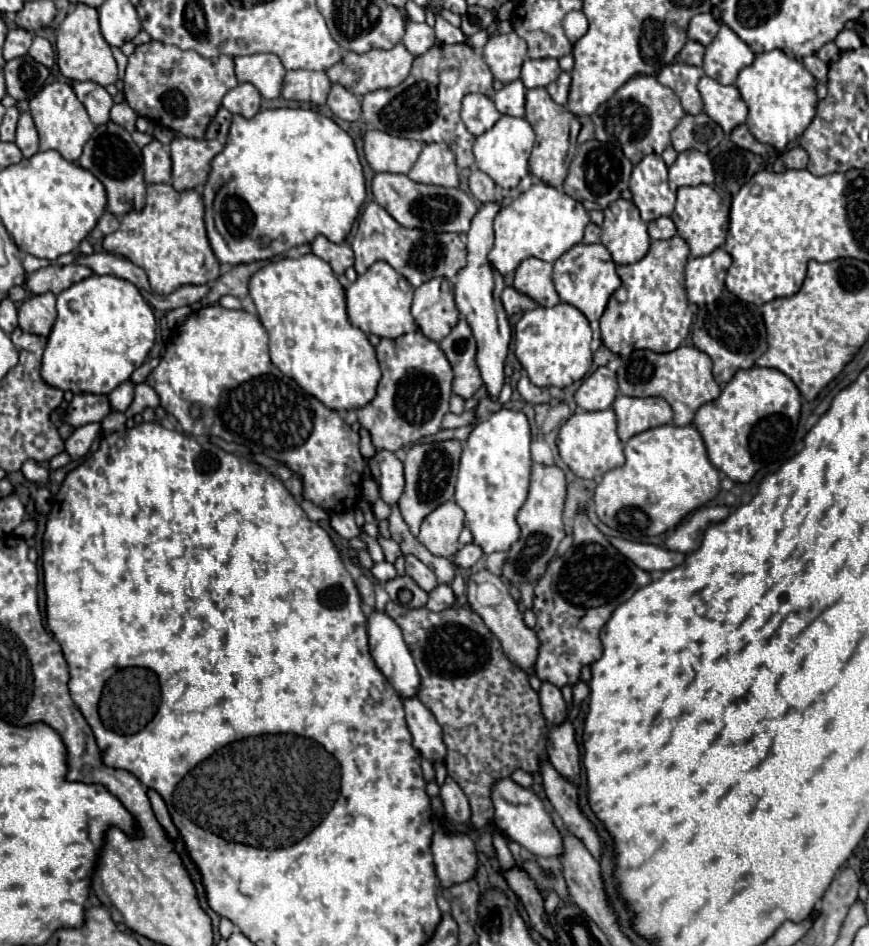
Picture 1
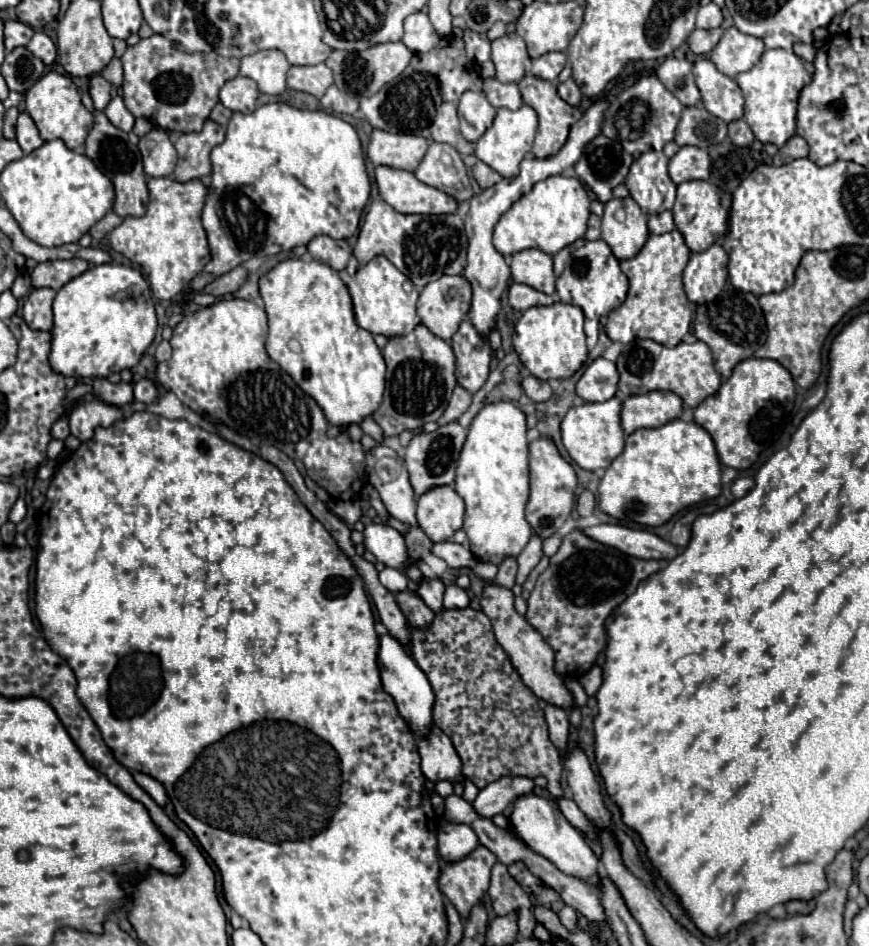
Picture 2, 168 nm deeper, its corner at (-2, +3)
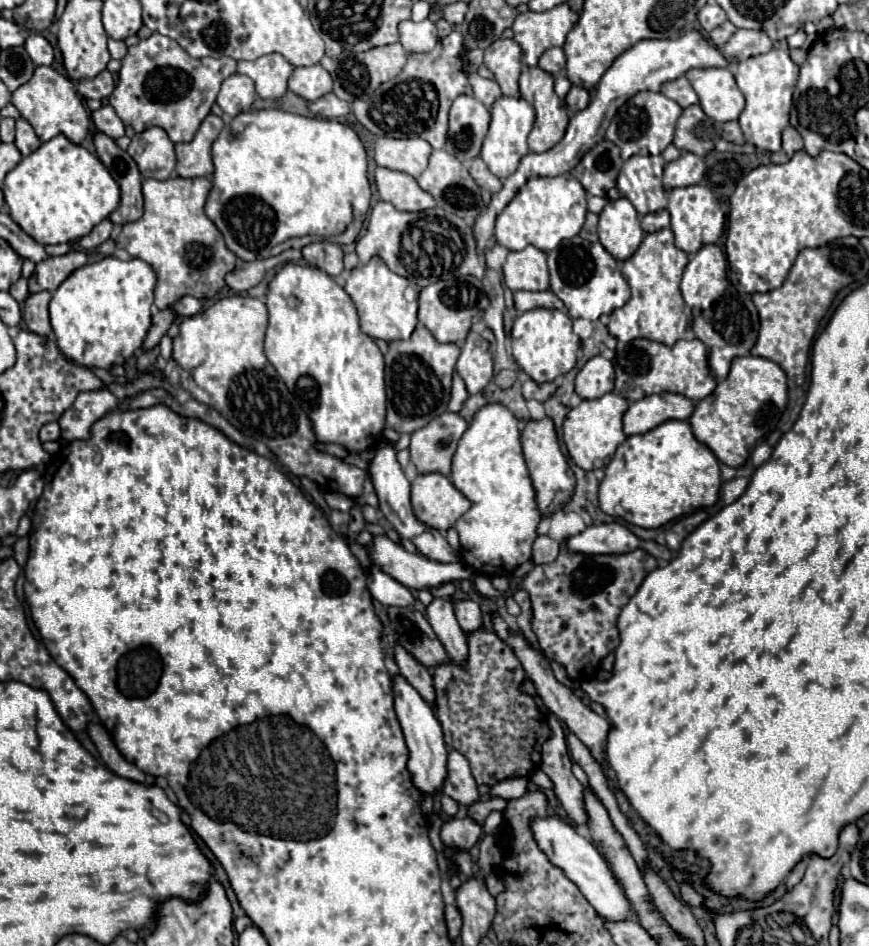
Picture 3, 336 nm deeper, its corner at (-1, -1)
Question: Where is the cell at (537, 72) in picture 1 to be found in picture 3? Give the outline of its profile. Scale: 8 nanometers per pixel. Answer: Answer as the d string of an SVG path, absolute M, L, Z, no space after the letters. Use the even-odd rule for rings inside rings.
M552 47L548 49L542 57L540 57L540 63L538 67L550 75L558 75L560 71L564 71L566 67L566 57L564 57L564 51L560 47Z

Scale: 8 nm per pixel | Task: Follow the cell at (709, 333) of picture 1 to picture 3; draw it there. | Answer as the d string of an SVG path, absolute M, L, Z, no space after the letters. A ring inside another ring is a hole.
M728 287L726 293L716 301L714 307L694 317L692 331L708 347L708 361L710 361L710 369L714 377L718 381L724 381L728 377L732 359L750 355L750 349L756 345L758 331L760 331L760 319L752 303L752 297L748 293L738 293L734 287Z

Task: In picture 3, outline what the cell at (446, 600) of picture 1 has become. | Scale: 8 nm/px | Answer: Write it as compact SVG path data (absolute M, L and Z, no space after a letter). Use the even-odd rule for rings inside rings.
M456 599L454 613L456 613L456 619L464 631L474 631L482 625L480 607L470 599Z

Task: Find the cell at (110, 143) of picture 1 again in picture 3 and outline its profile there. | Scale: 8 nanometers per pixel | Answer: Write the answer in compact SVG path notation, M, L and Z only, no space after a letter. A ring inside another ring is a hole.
M104 133L94 135L96 157L104 163L110 175L120 185L120 205L110 215L110 221L116 225L124 225L130 221L138 221L144 213L142 199L142 175L136 167L136 161L116 145L116 141Z

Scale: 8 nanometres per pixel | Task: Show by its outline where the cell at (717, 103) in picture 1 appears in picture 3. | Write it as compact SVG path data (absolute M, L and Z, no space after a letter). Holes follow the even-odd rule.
M728 67L690 69L686 77L692 83L700 105L708 117L720 123L740 117L744 109L744 95L740 93Z

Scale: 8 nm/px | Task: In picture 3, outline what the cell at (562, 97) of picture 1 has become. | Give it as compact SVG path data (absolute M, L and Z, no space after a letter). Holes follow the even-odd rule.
M572 85L572 89L568 91L568 95L566 95L564 101L566 101L570 113L578 113L578 111L582 111L582 109L588 105L590 95L588 95L588 91L586 91L584 87L576 87L576 85Z

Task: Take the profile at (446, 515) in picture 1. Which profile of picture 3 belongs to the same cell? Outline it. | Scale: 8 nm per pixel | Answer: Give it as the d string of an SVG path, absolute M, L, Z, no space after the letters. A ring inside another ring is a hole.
M440 473L418 475L412 483L412 509L424 525L446 533L460 515L470 509L470 501Z

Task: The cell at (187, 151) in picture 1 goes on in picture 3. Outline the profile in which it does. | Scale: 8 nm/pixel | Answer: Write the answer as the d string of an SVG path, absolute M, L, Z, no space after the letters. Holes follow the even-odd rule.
M208 115L196 137L190 143L176 143L176 155L178 155L178 163L176 163L176 175L178 177L206 177L214 171L212 159L210 159L210 147L214 143L214 139L218 137L218 133L222 131L224 123L220 117L216 115Z

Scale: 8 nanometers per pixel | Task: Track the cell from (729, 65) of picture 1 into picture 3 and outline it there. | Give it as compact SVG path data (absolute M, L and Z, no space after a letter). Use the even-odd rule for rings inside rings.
M738 29L732 39L718 47L722 51L722 55L728 59L730 65L736 65L744 59L768 53L770 49L774 49L774 43L768 35L764 35L764 31L748 31L748 29Z

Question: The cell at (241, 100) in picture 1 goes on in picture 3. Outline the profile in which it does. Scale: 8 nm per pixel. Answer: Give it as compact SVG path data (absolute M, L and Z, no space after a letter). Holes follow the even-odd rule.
M232 75L228 79L224 79L218 99L216 103L220 105L220 109L230 115L236 117L240 113L246 113L252 103L254 103L254 81L246 75Z

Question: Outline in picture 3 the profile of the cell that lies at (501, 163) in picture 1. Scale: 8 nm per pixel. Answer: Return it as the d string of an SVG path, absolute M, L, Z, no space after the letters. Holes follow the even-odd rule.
M500 97L492 109L492 121L490 121L490 129L488 135L484 139L482 151L480 151L480 159L488 165L488 169L498 177L498 179L506 179L508 175L512 175L520 163L520 159L528 153L528 133L534 125L534 107L524 101L524 99L516 99L516 97Z

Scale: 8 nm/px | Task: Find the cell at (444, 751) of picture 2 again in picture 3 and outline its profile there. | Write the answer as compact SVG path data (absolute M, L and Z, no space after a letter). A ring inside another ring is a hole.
M450 749L446 767L448 767L448 775L444 779L442 793L452 797L454 801L458 801L460 805L466 805L466 807L472 805L474 801L478 801L476 781L474 781L472 773L470 773L470 765L464 759L464 755Z

